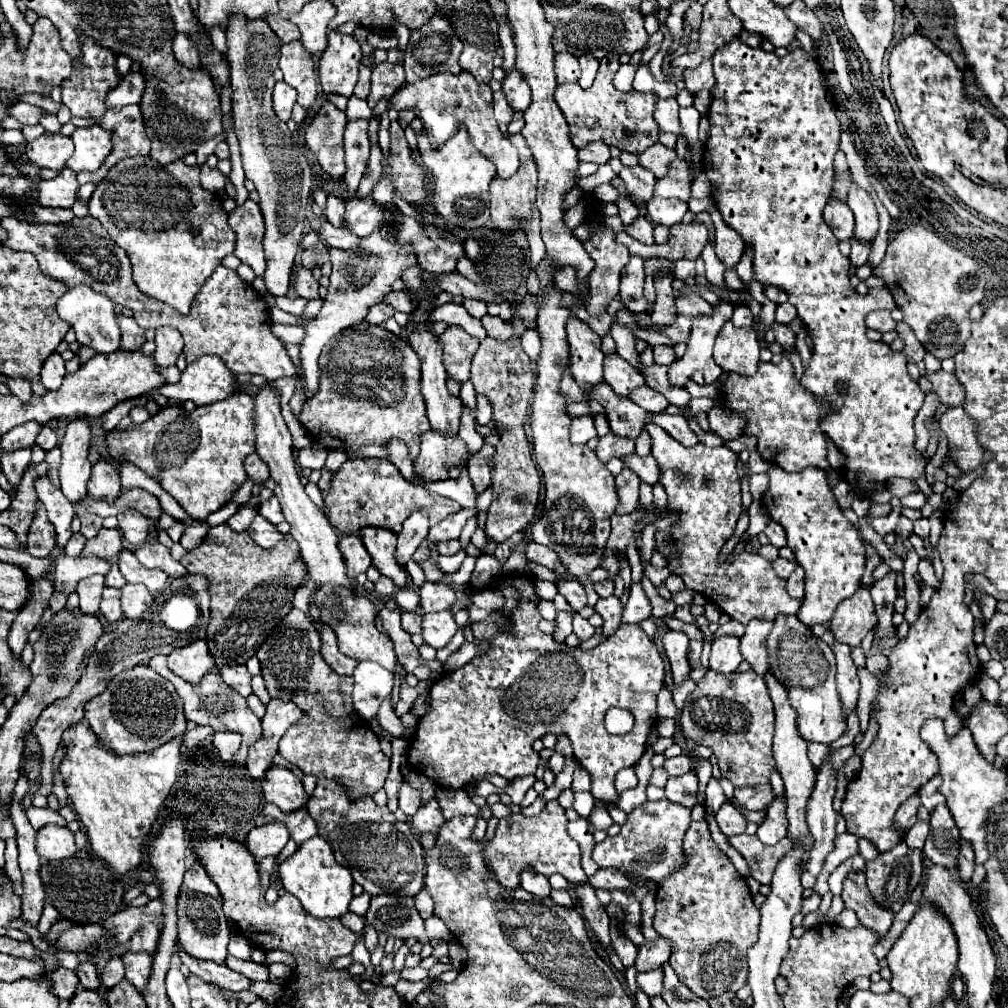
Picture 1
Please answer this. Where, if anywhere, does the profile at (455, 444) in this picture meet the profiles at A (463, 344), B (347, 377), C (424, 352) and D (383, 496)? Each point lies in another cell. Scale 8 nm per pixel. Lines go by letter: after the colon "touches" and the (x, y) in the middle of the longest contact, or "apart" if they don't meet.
A: apart
B: touches (419, 443)
C: touches (443, 432)
D: touches (416, 484)

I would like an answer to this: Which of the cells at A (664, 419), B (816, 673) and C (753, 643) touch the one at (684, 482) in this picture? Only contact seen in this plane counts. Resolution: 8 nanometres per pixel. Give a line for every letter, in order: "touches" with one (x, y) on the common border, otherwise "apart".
A: touches (671, 436)
B: touches (784, 615)
C: touches (760, 618)

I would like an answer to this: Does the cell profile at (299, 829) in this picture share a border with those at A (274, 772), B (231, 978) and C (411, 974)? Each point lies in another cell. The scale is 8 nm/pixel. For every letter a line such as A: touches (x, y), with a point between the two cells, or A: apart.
A: touches (282, 809)
B: apart
C: apart

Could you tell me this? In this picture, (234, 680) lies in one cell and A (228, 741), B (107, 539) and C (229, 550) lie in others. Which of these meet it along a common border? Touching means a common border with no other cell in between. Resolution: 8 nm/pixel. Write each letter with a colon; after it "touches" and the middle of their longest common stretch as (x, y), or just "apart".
A: apart
B: apart
C: touches (232, 665)

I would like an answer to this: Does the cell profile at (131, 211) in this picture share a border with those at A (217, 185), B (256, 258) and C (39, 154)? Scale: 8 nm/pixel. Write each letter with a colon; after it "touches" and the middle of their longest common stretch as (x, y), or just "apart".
A: touches (205, 187)
B: touches (234, 233)
C: apart

